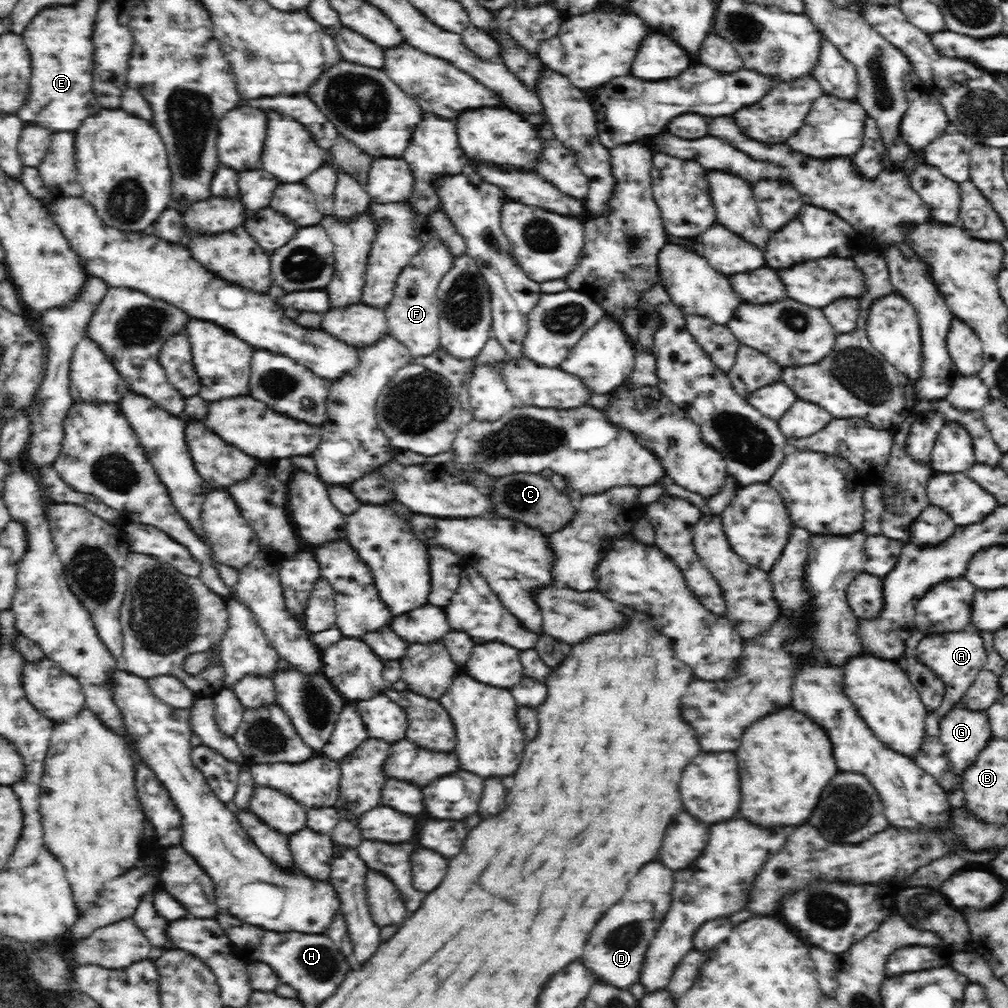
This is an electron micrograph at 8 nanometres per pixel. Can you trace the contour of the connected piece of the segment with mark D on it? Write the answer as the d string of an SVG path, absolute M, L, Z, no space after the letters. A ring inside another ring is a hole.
M648 862L640 870L640 874L630 882L626 896L616 906L612 906L608 910L608 914L596 924L594 932L588 938L588 946L584 948L582 962L595 975L595 982L602 981L611 984L613 987L619 987L621 990L629 990L634 983L639 982L648 944L650 944L658 926L664 920L664 914L671 908L673 900L670 892L672 892L672 888L674 888L674 872L660 862Z

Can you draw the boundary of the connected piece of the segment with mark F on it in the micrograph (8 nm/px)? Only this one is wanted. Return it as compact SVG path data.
M428 239L423 249L411 259L411 265L405 267L395 282L395 294L385 310L389 333L404 344L413 356L427 357L440 348L439 340L439 304L437 290L441 278L448 273L456 257L450 249L438 239Z

